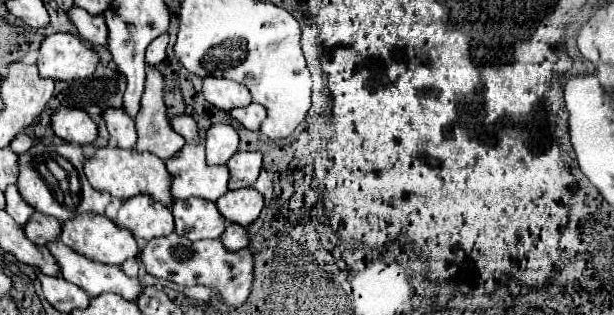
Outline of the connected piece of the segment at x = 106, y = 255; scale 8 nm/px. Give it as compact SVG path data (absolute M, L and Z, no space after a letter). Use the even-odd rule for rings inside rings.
M78 215L76 219L70 219L62 223L62 235L60 241L80 253L82 257L96 261L96 263L106 263L106 265L122 265L126 259L138 255L138 245L134 235L128 229L116 227L106 215Z

